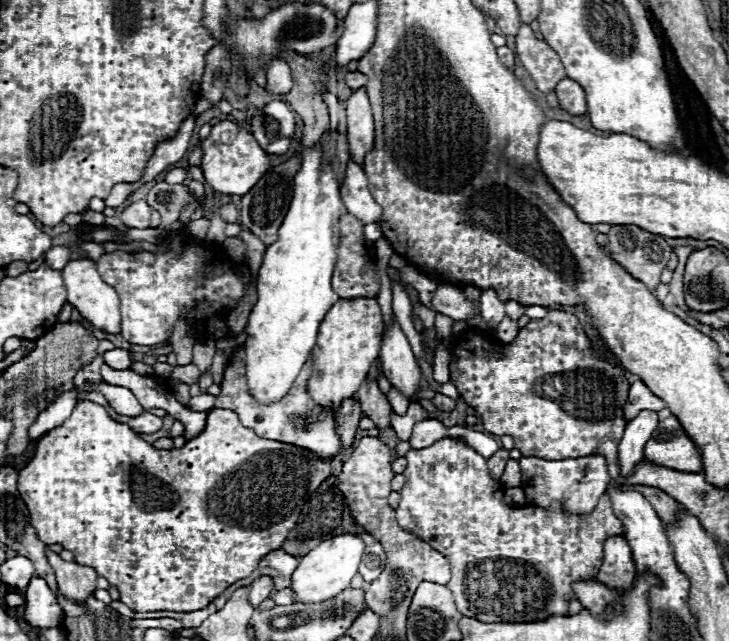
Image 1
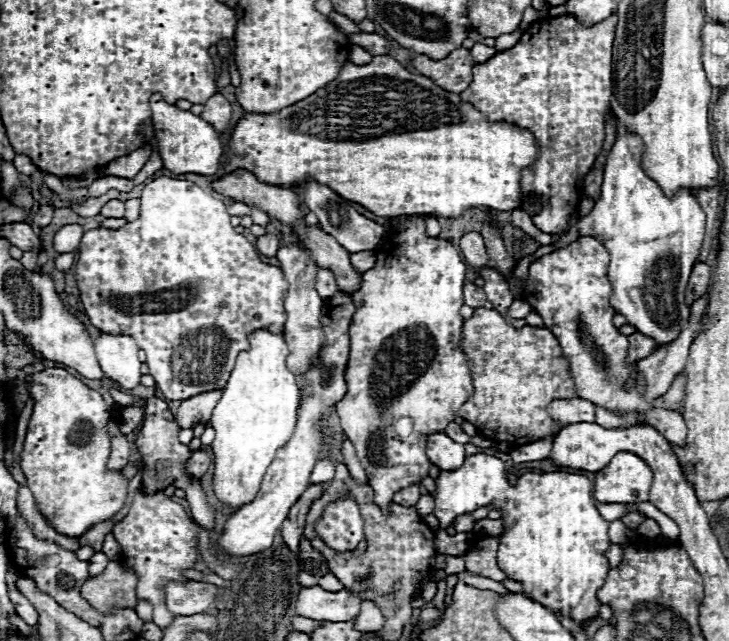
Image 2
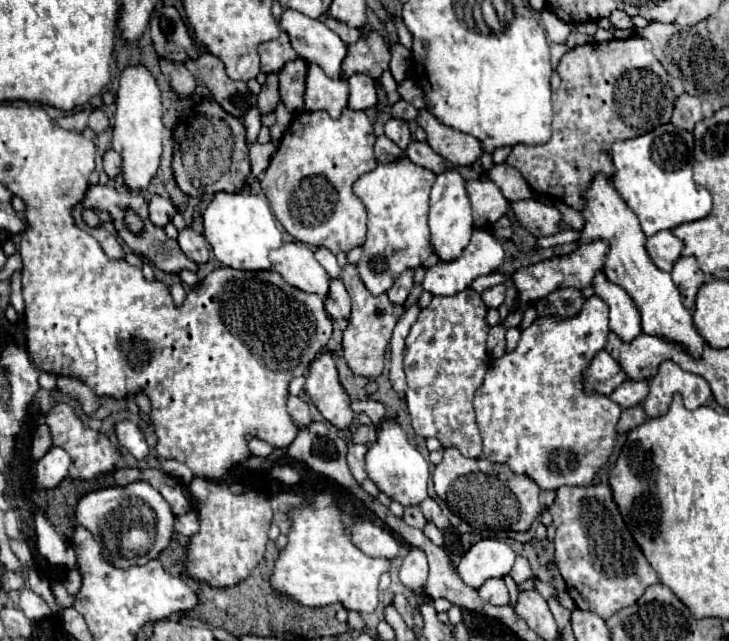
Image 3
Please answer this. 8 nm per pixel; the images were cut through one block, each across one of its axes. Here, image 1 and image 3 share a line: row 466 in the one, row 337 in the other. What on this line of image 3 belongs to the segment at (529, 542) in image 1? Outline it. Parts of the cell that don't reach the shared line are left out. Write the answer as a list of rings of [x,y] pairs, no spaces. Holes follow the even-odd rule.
[[[472,288],[454,296],[434,296],[412,324],[404,348],[404,372],[408,380],[406,404],[414,432],[424,438],[436,436],[444,448],[456,446],[468,458],[482,454],[482,438],[478,434],[472,398],[490,366],[486,352],[490,330],[486,312],[486,304]]]

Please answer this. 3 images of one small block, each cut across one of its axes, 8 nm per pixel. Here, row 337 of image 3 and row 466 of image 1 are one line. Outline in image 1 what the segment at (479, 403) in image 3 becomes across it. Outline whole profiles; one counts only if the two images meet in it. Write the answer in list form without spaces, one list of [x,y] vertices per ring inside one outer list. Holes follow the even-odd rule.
[[[590,454],[582,458],[566,460],[542,460],[542,458],[520,458],[522,468],[522,490],[540,508],[546,508],[552,500],[562,502],[564,510],[574,514],[588,514],[598,504],[598,498],[606,492],[610,484],[610,474],[606,458],[600,454]]]

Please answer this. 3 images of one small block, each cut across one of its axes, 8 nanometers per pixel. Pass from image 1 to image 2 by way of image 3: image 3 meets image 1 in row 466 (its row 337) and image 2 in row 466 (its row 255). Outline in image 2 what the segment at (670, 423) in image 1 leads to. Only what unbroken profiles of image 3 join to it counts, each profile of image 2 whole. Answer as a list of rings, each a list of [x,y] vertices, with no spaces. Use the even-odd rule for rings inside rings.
[[[618,452],[594,480],[594,498],[602,504],[646,502],[652,484],[652,470],[632,452]]]

